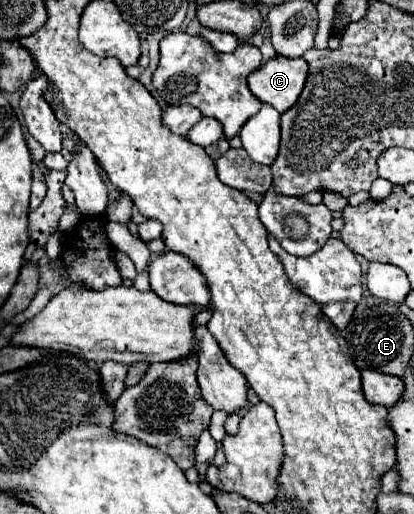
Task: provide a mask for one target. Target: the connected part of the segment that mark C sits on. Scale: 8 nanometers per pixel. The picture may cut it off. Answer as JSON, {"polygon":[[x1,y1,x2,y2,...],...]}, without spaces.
{"polygon":[[277,55,255,69,247,83,251,93,263,101,273,105,279,113,287,111,295,99,299,97,307,77,307,61,303,57,291,59]]}

